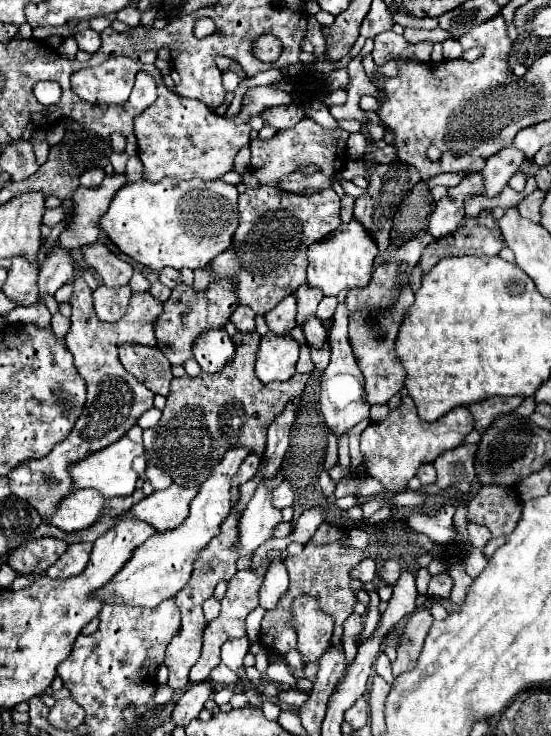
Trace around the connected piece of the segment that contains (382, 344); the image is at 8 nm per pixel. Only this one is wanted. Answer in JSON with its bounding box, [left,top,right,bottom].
[350,287,414,409]

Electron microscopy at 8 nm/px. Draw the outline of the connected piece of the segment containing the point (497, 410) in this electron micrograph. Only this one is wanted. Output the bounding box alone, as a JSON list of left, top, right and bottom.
[468,395,522,433]

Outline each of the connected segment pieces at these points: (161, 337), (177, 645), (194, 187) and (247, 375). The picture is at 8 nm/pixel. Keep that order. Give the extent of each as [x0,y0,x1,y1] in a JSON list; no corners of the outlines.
[[156,277,238,365],[166,509,240,691],[98,179,238,271],[144,333,310,485]]

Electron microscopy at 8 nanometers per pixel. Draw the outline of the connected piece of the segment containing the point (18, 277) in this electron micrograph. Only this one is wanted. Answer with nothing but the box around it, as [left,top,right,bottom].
[2,257,38,305]

